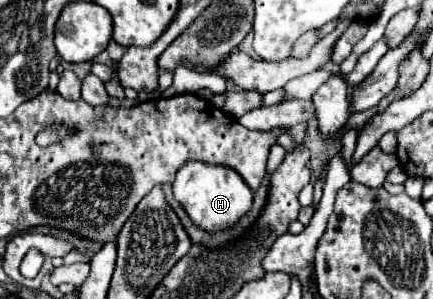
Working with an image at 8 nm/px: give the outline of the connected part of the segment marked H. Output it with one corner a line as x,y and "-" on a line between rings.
190,160
178,170
174,180
174,196
184,206
196,226
204,230
226,230
252,208
252,188
242,176
224,164
208,164

